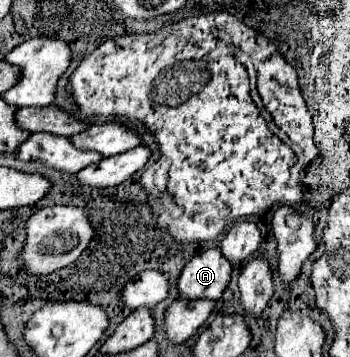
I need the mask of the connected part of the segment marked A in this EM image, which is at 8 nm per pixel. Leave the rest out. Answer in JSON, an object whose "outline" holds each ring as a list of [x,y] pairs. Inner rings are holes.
{"outline":[[[211,247],[195,255],[179,277],[181,299],[213,299],[217,301],[231,281],[231,263],[219,247]]]}

